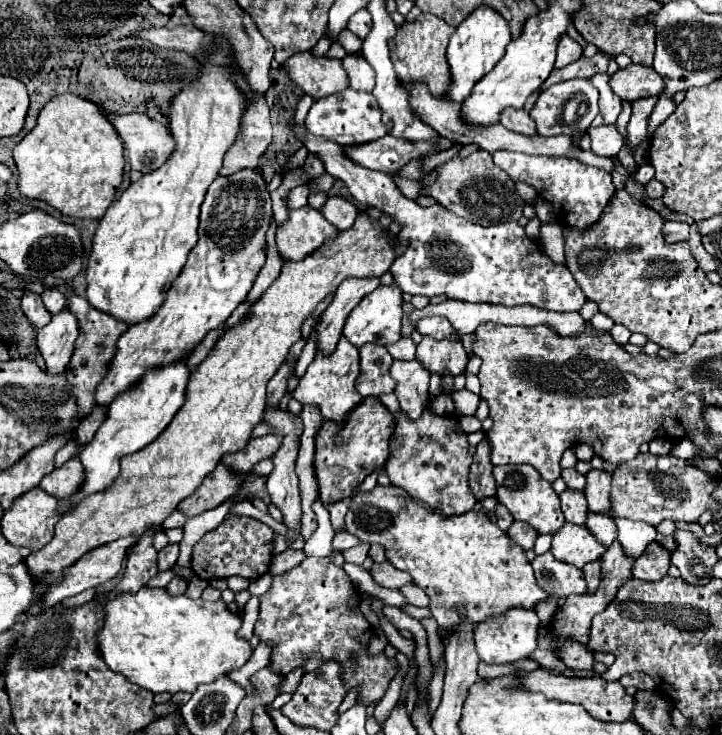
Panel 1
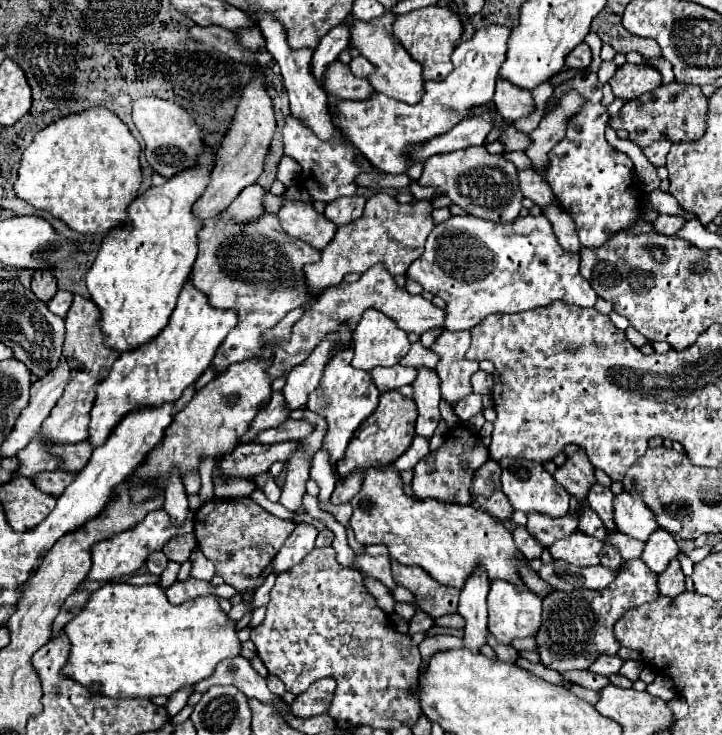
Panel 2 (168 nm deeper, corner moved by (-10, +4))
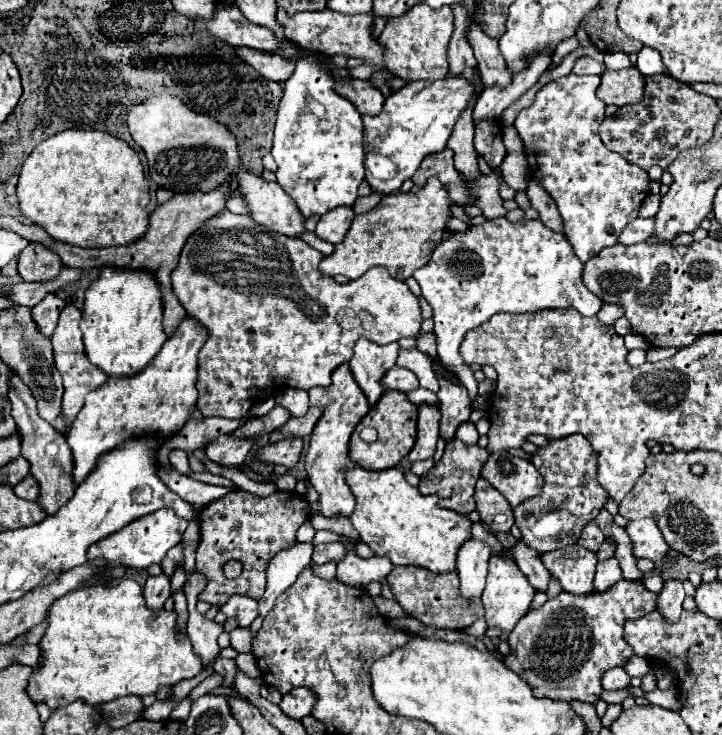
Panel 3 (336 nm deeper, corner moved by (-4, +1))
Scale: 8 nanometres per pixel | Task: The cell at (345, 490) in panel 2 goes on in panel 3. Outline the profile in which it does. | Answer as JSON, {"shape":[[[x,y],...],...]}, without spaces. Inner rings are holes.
{"shape":[[[342,364],[340,368],[334,370],[330,388],[312,388],[308,394],[310,394],[312,406],[322,404],[322,408],[326,408],[326,412],[322,414],[322,420],[318,422],[318,428],[314,428],[314,432],[312,432],[310,448],[308,448],[308,454],[306,454],[308,480],[320,492],[318,510],[326,518],[336,516],[336,514],[350,518],[350,514],[354,512],[354,496],[352,496],[352,492],[350,492],[350,488],[344,480],[344,468],[354,466],[354,462],[348,456],[348,442],[350,442],[350,436],[352,436],[356,424],[370,410],[368,400],[364,396],[364,392],[360,390],[360,386],[356,384],[348,364]]]}

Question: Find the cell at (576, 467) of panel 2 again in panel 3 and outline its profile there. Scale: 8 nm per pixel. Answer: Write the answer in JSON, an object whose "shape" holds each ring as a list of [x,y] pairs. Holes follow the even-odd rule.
{"shape":[[[582,434],[560,440],[550,438],[546,446],[540,446],[532,454],[530,462],[544,476],[544,488],[538,496],[528,498],[514,508],[516,526],[520,528],[524,542],[540,554],[576,544],[582,528],[600,514],[608,500],[608,492],[596,478],[598,464],[592,444]]]}

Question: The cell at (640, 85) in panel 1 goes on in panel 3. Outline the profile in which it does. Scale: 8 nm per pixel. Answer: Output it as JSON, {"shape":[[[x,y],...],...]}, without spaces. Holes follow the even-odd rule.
{"shape":[[[626,68],[626,70],[606,70],[602,74],[602,82],[596,90],[596,96],[604,104],[614,106],[626,106],[636,104],[644,96],[644,76],[638,72],[638,68]]]}

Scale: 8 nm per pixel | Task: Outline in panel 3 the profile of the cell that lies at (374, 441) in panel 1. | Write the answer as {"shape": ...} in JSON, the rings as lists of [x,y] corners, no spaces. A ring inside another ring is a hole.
{"shape":[[[386,390],[382,400],[376,404],[376,408],[354,430],[352,440],[350,440],[350,458],[352,458],[352,462],[356,462],[358,466],[362,466],[366,470],[394,468],[412,450],[412,446],[416,442],[416,430],[418,430],[418,406],[414,406],[404,392]],[[364,428],[376,428],[378,436],[374,442],[364,442],[360,438],[360,430],[364,430]]]}

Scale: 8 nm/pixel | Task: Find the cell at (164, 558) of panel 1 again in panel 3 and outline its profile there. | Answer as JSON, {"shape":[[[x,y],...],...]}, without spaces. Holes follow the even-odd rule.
{"shape":[[[150,576],[144,586],[144,600],[146,606],[154,612],[164,608],[164,602],[170,598],[170,580],[166,576]]]}

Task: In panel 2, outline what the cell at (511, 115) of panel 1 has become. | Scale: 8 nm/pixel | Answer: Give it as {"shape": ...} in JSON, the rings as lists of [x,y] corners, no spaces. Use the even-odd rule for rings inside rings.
{"shape":[[[498,79],[494,103],[500,109],[500,115],[508,121],[518,121],[522,117],[528,117],[534,113],[534,99],[530,93],[524,93],[524,89],[516,89],[514,85],[508,85]]]}

